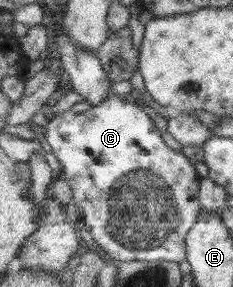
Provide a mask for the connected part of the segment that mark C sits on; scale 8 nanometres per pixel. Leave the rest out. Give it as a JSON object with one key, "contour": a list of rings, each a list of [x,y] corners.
{"contour":[[[117,94],[109,96],[106,100],[102,101],[100,105],[91,106],[83,113],[73,112],[71,109],[61,112],[55,116],[50,117],[49,121],[44,123],[44,134],[47,143],[51,146],[53,154],[58,158],[61,163],[62,176],[68,180],[74,194],[74,204],[81,214],[81,223],[83,223],[91,232],[96,244],[105,250],[110,258],[130,262],[138,260],[142,262],[156,262],[156,261],[172,261],[184,262],[187,260],[187,243],[185,238],[188,236],[193,226],[198,224],[203,208],[201,207],[201,177],[194,166],[194,160],[185,156],[182,151],[176,151],[170,148],[164,140],[162,140],[162,133],[158,130],[158,126],[154,124],[154,120],[146,114],[144,108],[130,102],[127,98]]]}

